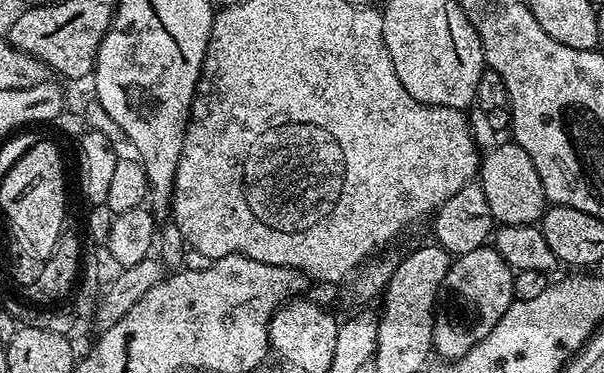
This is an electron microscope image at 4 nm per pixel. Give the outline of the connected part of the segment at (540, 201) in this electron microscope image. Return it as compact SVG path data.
M510 142L488 149L479 164L479 183L487 197L487 206L491 206L491 214L498 225L536 225L545 214L547 201L543 182L539 182L535 162L531 162L523 146Z

